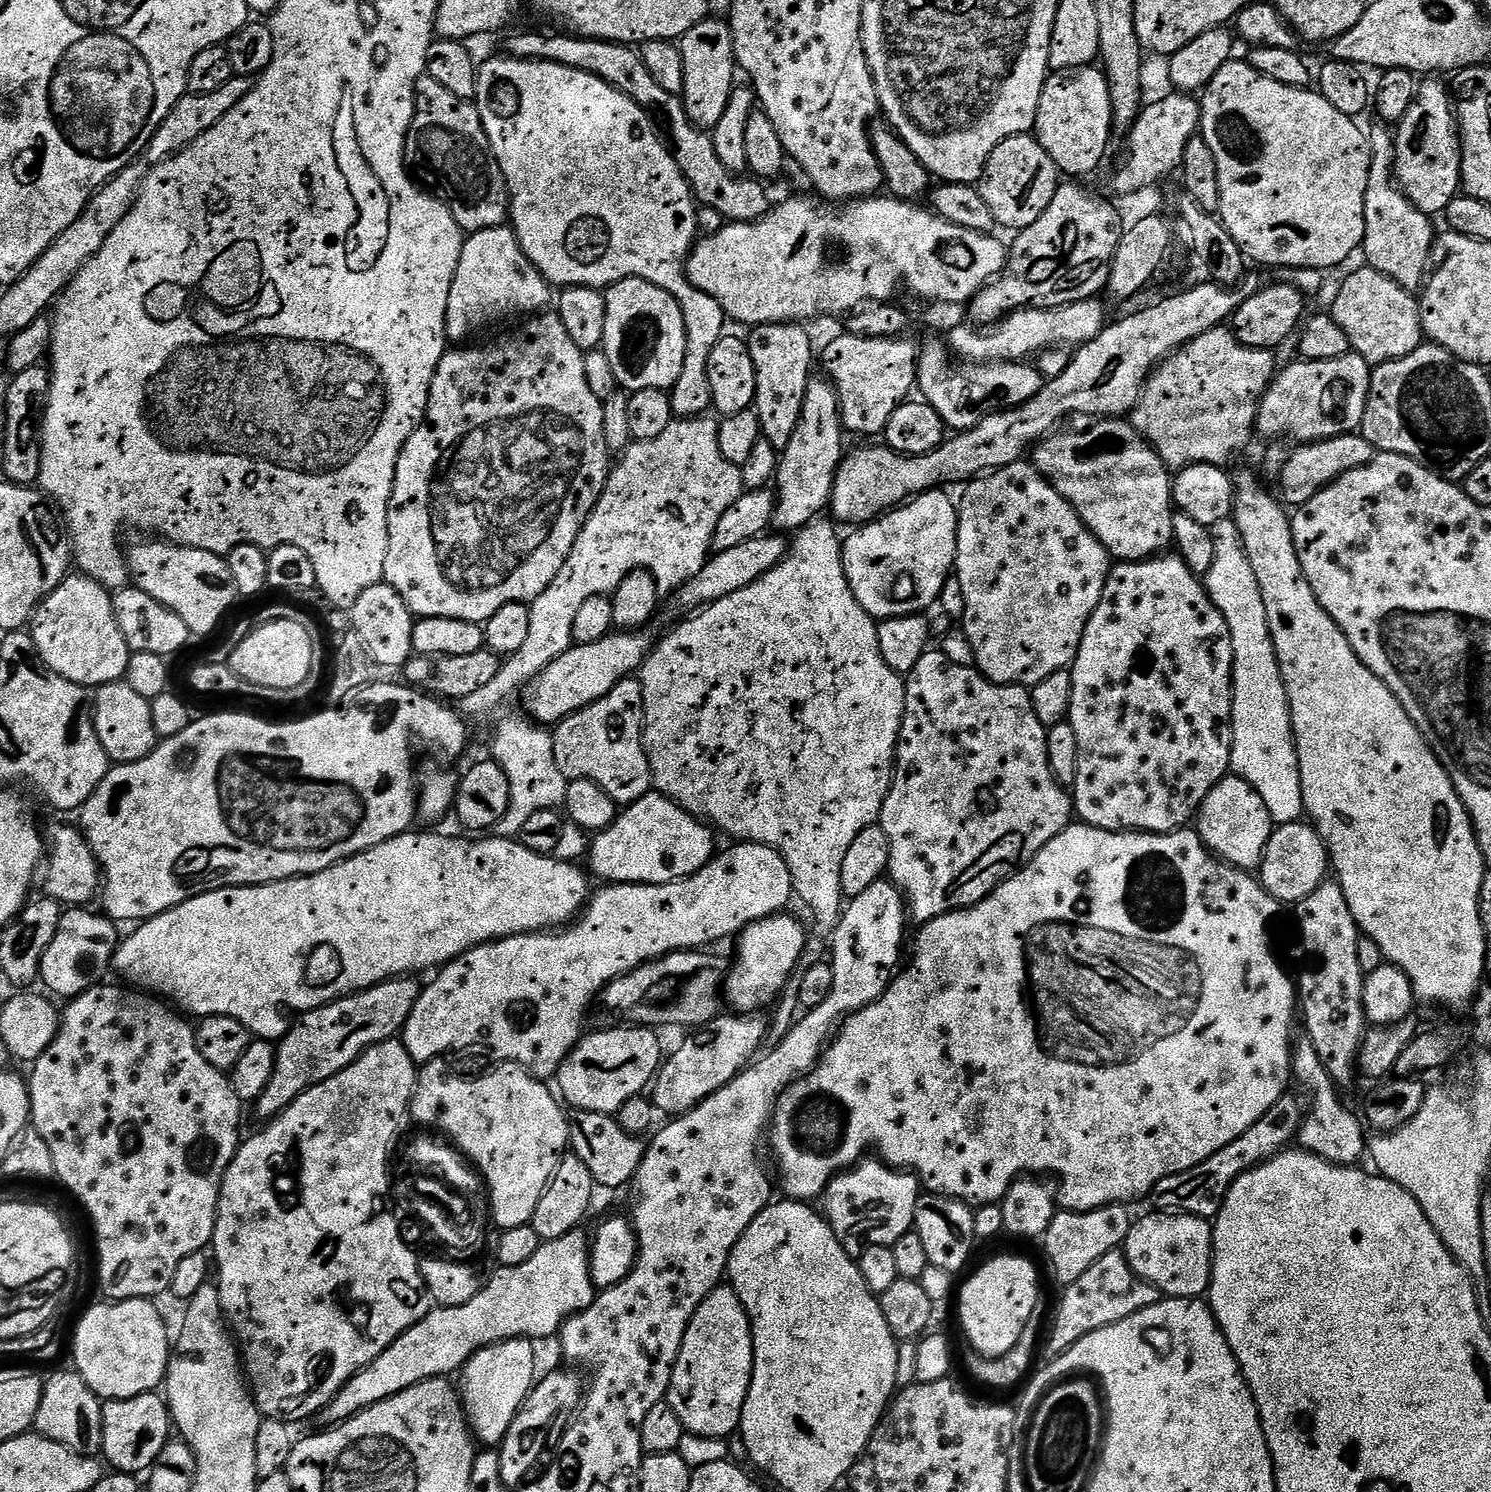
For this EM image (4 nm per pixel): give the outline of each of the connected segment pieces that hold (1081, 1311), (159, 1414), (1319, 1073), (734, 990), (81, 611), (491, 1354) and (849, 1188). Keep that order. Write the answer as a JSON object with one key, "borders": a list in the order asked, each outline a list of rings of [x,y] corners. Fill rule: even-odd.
{"borders":[[[[1123,1251],[1102,1254],[1078,1282],[1067,1285],[1060,1296],[1060,1305],[1056,1308],[1056,1321],[1052,1324],[1052,1333],[1047,1333],[1042,1352],[1045,1357],[1055,1358],[1066,1354],[1074,1342],[1082,1342],[1086,1334],[1094,1334],[1094,1330],[1102,1330],[1106,1326],[1114,1326],[1114,1322],[1122,1322],[1122,1318],[1130,1318],[1130,1314],[1138,1314],[1150,1306],[1160,1303],[1162,1293],[1153,1284],[1138,1278],[1130,1266]]],[[[147,1392],[125,1400],[106,1400],[102,1404],[102,1456],[117,1472],[147,1473],[152,1463],[167,1446],[170,1433],[170,1413],[163,1395]]],[[[1300,1038],[1295,1041],[1292,1050],[1292,1074],[1291,1079],[1300,1083],[1302,1091],[1308,1095],[1306,1099],[1306,1111],[1304,1114],[1304,1121],[1300,1124],[1300,1131],[1298,1133],[1298,1144],[1303,1151],[1322,1157],[1326,1162],[1331,1164],[1338,1164],[1341,1168],[1351,1168],[1361,1163],[1360,1159],[1365,1159],[1366,1153],[1370,1148],[1370,1140],[1366,1133],[1366,1124],[1363,1119],[1360,1120],[1347,1108],[1346,1105],[1340,1101],[1338,1085],[1332,1079],[1330,1073],[1326,1070],[1326,1066],[1322,1066],[1322,1058],[1318,1058],[1318,1050],[1314,1050],[1314,1042],[1310,1042],[1307,1038]]],[[[777,914],[754,922],[750,926],[746,926],[744,931],[740,933],[736,944],[736,964],[729,967],[728,975],[724,981],[722,989],[723,995],[726,997],[726,1004],[729,1009],[735,1010],[737,1013],[759,1013],[764,1010],[768,1003],[775,1001],[777,997],[785,991],[784,983],[793,976],[797,971],[796,963],[800,960],[800,955],[804,952],[804,928],[789,914]]],[[[86,575],[65,576],[36,608],[30,635],[47,668],[86,690],[127,677],[132,652],[126,646],[126,638],[122,638],[122,630],[118,630],[118,622],[114,622],[112,592]]],[[[503,1340],[500,1344],[491,1344],[475,1352],[459,1373],[458,1391],[460,1402],[464,1406],[464,1416],[468,1420],[468,1427],[475,1439],[484,1446],[499,1446],[506,1438],[506,1430],[510,1430],[510,1422],[518,1414],[518,1410],[532,1393],[532,1386],[538,1379],[536,1372],[536,1352],[531,1340]]],[[[865,1158],[832,1178],[822,1197],[822,1212],[834,1234],[849,1250],[892,1246],[902,1234],[913,1231],[916,1203],[921,1195],[922,1185],[912,1173],[890,1168],[876,1158]]]]}

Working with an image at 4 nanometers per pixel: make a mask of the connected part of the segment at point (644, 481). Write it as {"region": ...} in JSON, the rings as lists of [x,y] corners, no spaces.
{"region":[[[710,416],[676,418],[670,426],[666,426],[666,430],[662,430],[662,434],[658,434],[658,438],[637,440],[623,450],[621,460],[617,464],[615,461],[608,473],[603,494],[574,542],[574,550],[570,550],[570,558],[566,558],[562,570],[558,570],[558,578],[554,578],[554,582],[550,582],[550,586],[546,586],[546,590],[542,590],[542,594],[531,601],[530,634],[522,650],[513,652],[501,663],[498,674],[494,674],[487,686],[482,686],[482,690],[474,690],[474,694],[462,701],[465,713],[480,712],[491,704],[502,703],[515,692],[517,695],[554,658],[572,647],[574,618],[583,603],[589,598],[608,596],[615,592],[618,582],[622,582],[628,572],[644,568],[654,578],[661,594],[672,594],[690,578],[694,578],[698,570],[702,570],[710,555],[718,518],[722,518],[726,506],[734,506],[736,499],[746,491],[740,465],[722,458],[722,450],[718,446],[718,428],[719,423],[710,419]]]}

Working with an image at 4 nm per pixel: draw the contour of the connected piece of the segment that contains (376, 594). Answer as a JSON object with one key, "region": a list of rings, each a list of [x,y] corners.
{"region":[[[381,582],[370,586],[370,590],[362,590],[362,594],[358,594],[358,602],[354,602],[354,606],[350,609],[350,616],[352,616],[351,631],[356,632],[358,638],[362,638],[366,654],[370,654],[377,669],[400,670],[406,661],[412,659],[416,620],[404,599],[389,584]]]}

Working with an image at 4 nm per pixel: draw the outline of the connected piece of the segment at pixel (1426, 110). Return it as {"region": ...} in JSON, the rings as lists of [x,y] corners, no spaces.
{"region":[[[1428,78],[1419,85],[1416,100],[1406,110],[1395,129],[1396,183],[1404,189],[1416,208],[1436,218],[1450,206],[1453,198],[1461,195],[1462,150],[1460,125],[1454,111],[1454,100],[1439,84],[1439,79]]]}

